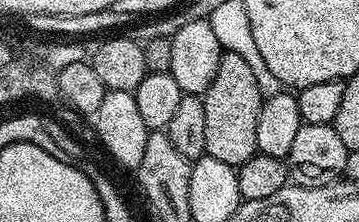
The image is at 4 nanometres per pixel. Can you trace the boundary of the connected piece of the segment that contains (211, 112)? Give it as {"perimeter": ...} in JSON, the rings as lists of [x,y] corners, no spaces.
{"perimeter":[[[222,52],[219,71],[215,71],[211,87],[207,87],[203,94],[207,138],[205,152],[211,159],[220,159],[223,163],[236,167],[247,163],[247,159],[258,153],[255,127],[259,124],[262,100],[255,71],[251,71],[251,67],[247,67],[239,55]]]}

